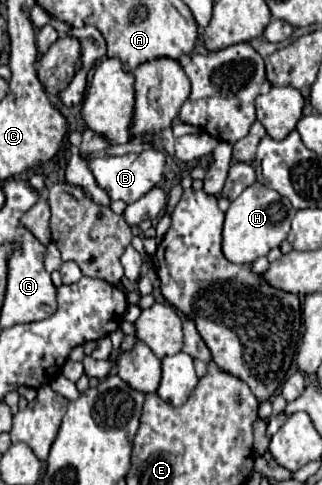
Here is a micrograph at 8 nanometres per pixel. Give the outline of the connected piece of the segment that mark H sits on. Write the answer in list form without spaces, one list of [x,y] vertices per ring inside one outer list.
[[[254,183],[248,189],[240,193],[238,199],[230,203],[230,209],[226,211],[226,221],[224,221],[224,231],[222,231],[222,253],[228,261],[236,265],[246,265],[256,261],[258,257],[268,255],[270,249],[278,247],[288,231],[290,223],[294,219],[294,207],[290,201],[276,191],[268,189],[262,183]]]

